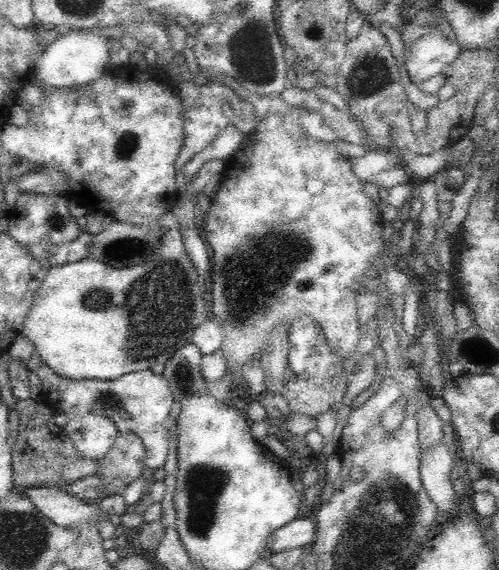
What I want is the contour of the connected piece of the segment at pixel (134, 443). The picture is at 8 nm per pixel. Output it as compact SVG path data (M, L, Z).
M131 431L117 432L112 447L102 459L96 460L96 474L106 482L111 495L122 494L125 487L142 476L146 448L143 441Z

